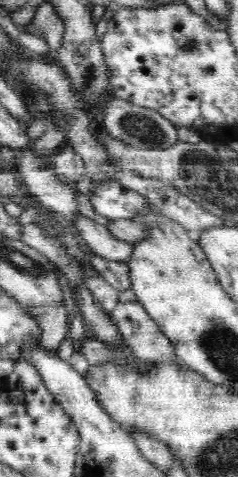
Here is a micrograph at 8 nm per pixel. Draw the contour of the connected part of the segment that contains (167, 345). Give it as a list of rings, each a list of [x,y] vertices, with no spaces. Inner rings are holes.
[[[138,300],[118,301],[111,316],[123,342],[131,349],[133,356],[154,366],[180,366],[180,359],[174,352],[173,343],[161,331],[158,323],[150,318]]]

